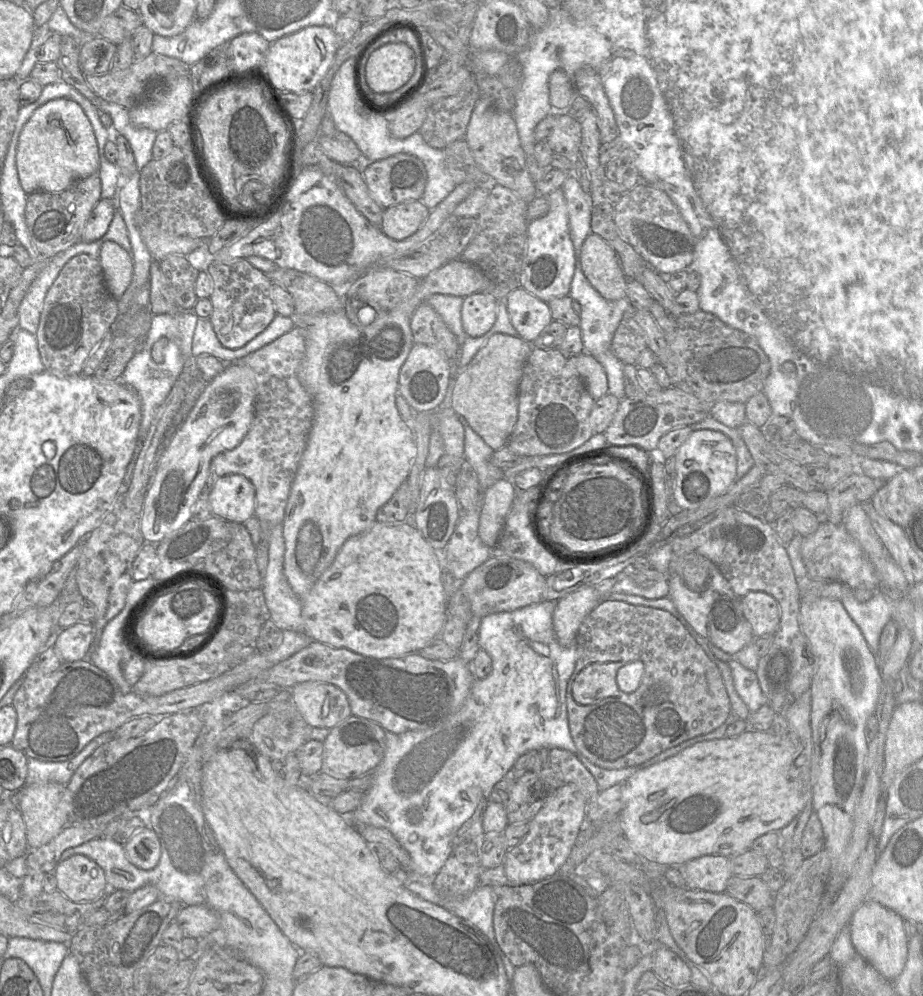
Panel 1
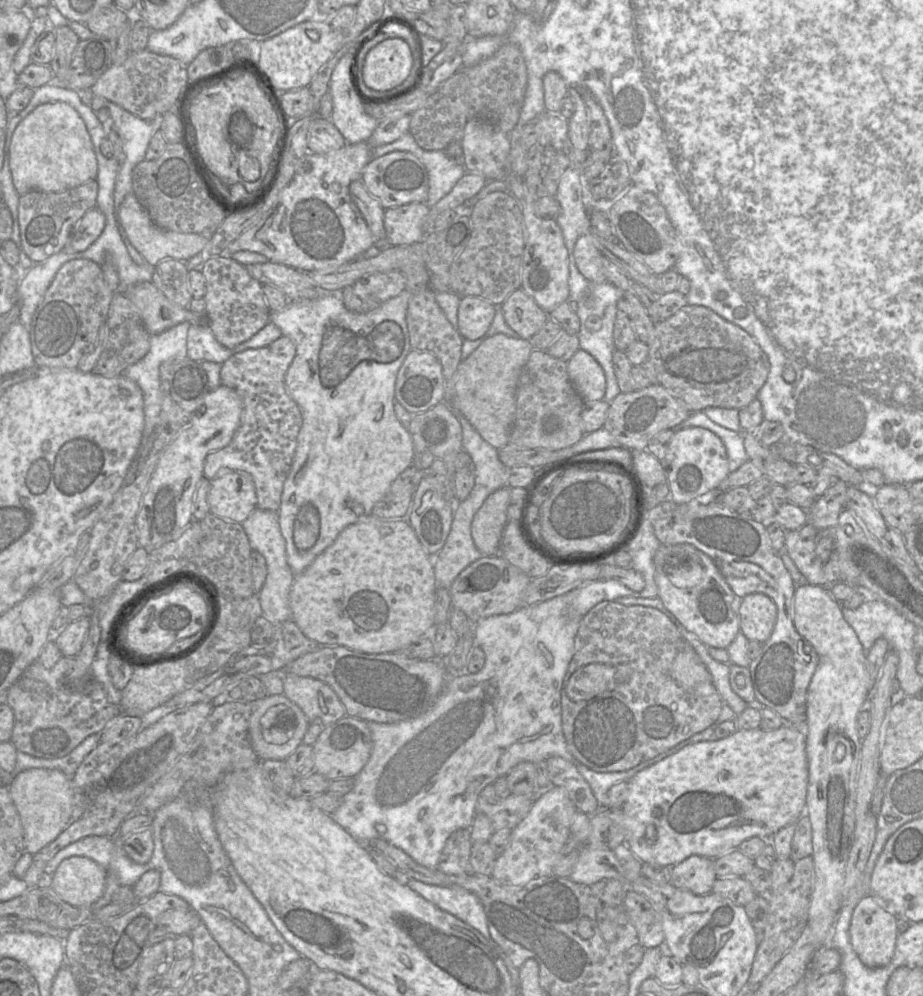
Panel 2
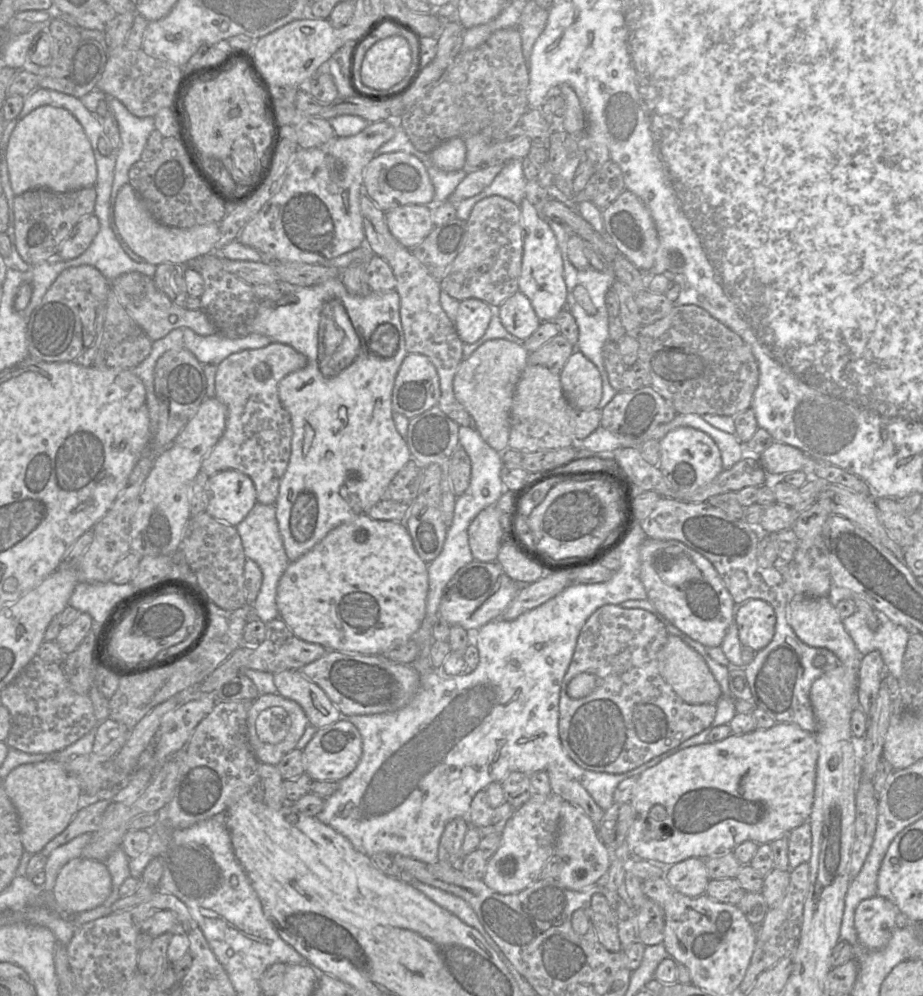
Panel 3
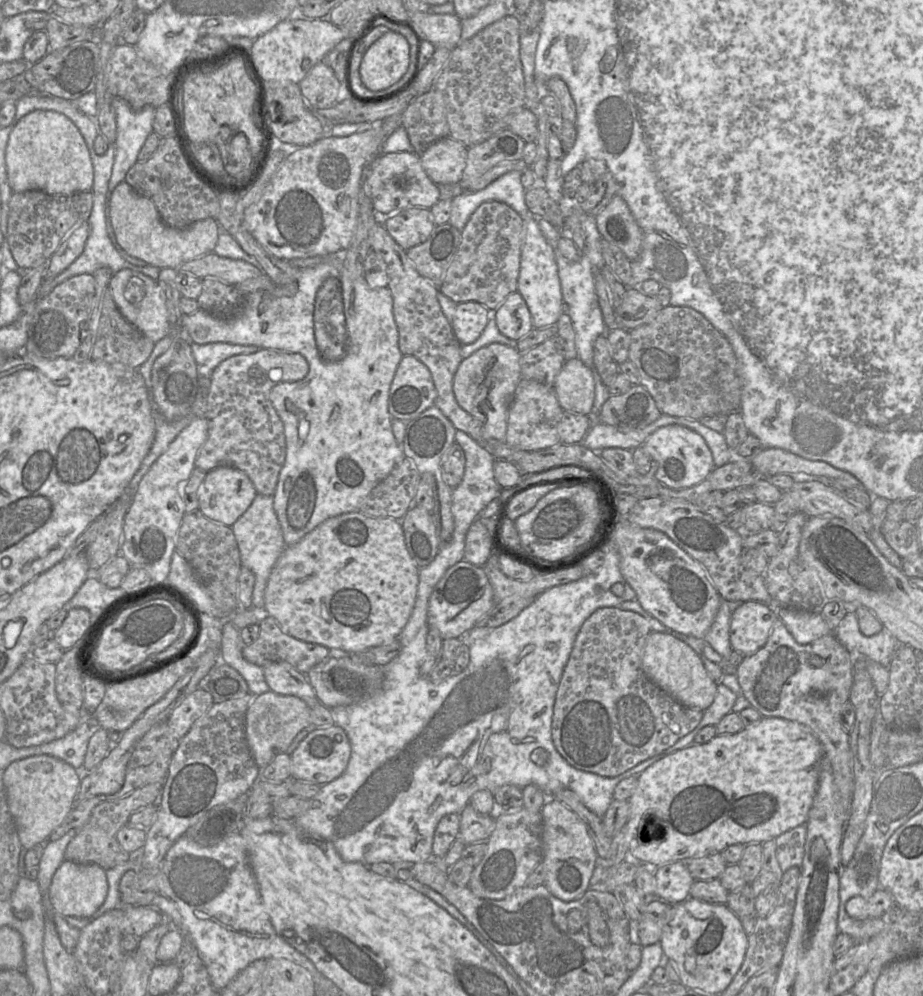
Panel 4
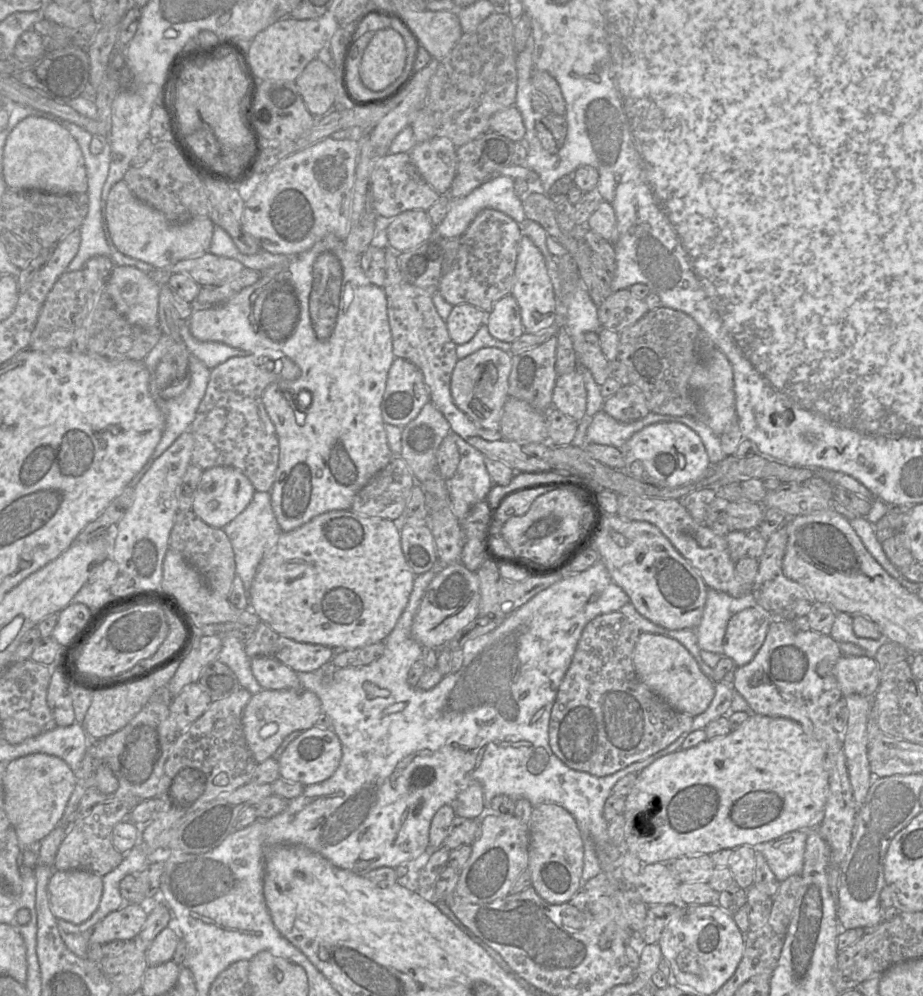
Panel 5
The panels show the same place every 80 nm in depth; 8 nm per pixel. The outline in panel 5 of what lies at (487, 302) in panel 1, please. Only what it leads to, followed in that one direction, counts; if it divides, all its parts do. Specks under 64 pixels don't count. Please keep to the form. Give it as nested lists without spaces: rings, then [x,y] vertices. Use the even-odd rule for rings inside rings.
[[[471,304],[454,305],[446,320],[447,330],[452,341],[456,345],[470,341],[481,327],[484,313]]]

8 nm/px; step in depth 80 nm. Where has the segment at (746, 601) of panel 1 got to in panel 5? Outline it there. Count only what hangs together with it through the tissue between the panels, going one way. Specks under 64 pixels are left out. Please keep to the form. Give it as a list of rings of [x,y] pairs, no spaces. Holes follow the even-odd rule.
[[[757,605],[733,614],[724,636],[722,656],[732,659],[736,667],[749,663],[762,647],[775,620],[768,611]]]

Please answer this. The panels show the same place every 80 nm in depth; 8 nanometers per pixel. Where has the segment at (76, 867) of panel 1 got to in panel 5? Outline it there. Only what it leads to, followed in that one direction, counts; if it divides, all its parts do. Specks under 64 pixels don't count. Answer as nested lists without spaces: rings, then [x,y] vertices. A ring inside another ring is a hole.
[[[87,870],[53,871],[48,883],[53,915],[73,924],[80,924],[93,915],[102,892],[102,877]]]

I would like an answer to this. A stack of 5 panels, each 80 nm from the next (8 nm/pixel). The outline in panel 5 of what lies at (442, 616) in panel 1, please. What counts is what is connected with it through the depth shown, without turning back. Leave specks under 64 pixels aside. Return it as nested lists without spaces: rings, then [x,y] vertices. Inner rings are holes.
[[[351,509],[333,510],[315,516],[292,531],[279,533],[275,543],[266,550],[257,568],[250,589],[249,607],[261,621],[286,638],[331,648],[355,649],[381,642],[390,634],[409,601],[415,577],[404,557],[400,530],[393,520],[361,515]]]

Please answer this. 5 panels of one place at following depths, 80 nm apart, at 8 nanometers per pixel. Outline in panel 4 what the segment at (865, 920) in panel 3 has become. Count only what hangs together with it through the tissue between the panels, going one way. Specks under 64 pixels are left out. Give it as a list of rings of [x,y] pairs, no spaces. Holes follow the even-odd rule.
[[[879,888],[869,898],[854,897],[846,904],[846,912],[849,916],[857,920],[869,918],[880,918],[885,915],[894,901],[889,892]]]

